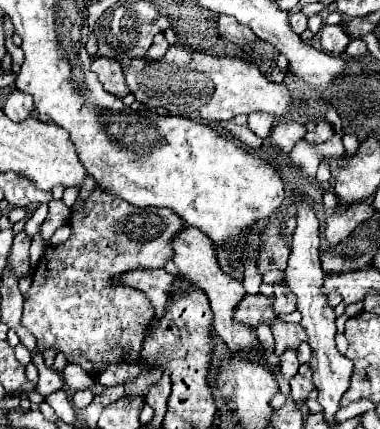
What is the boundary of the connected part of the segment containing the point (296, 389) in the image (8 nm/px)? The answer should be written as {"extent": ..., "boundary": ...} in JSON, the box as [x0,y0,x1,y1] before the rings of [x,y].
{"extent":[291,363,313,405],"boundary":[[[309,363],[301,365],[299,367],[299,373],[291,379],[291,399],[299,405],[299,403],[305,403],[309,393],[313,391],[313,371],[309,367]]]}

